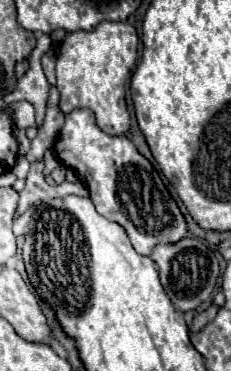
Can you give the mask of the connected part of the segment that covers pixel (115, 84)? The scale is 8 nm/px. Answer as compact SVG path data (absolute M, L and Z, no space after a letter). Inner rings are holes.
M100 22L90 32L70 32L58 50L56 88L60 90L60 110L72 112L76 108L90 108L96 114L98 126L106 134L126 134L130 116L126 108L126 89L131 70L138 58L136 30L126 22Z

